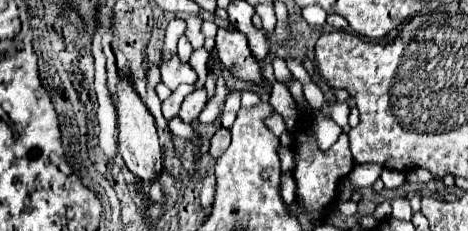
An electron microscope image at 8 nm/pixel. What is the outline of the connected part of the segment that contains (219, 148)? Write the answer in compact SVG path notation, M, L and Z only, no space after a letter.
M219 128L219 130L213 134L213 138L211 138L209 154L217 160L217 158L227 150L229 142L231 142L231 132L229 132L229 130L225 130L225 128Z

